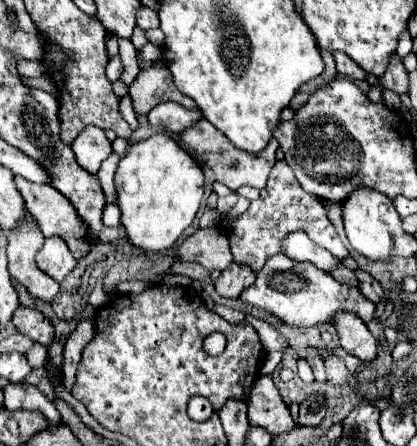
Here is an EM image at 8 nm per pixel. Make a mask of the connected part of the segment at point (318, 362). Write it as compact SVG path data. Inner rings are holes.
M306 348L306 354L308 354L308 362L314 370L314 378L316 382L326 382L326 374L324 374L324 362L322 358L316 354L316 348Z

